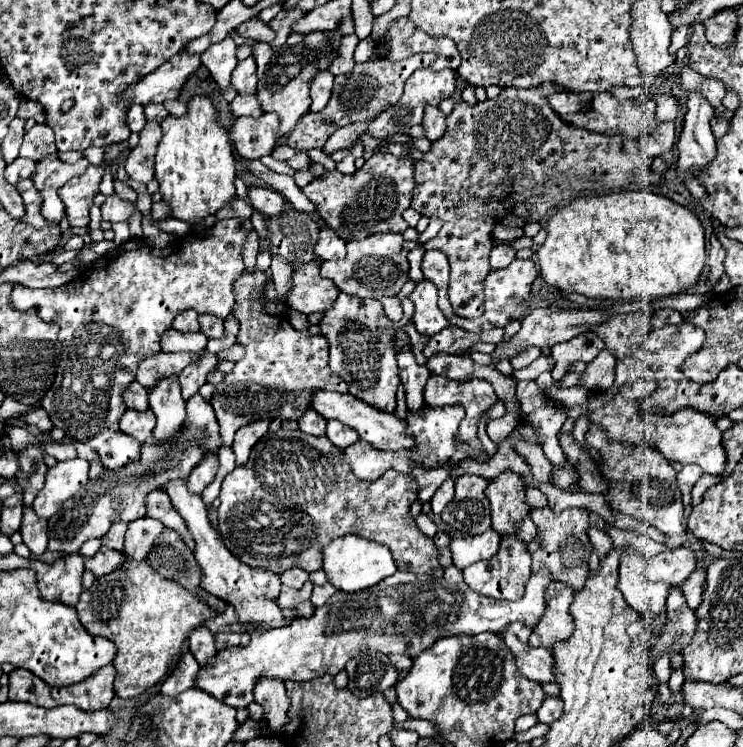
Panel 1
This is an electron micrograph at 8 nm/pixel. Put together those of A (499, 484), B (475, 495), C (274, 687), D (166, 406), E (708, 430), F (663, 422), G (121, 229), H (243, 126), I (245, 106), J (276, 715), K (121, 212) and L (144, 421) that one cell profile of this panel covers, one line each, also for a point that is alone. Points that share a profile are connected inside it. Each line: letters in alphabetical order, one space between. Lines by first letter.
A
B
C J
D
E F
G
H
I
K
L

